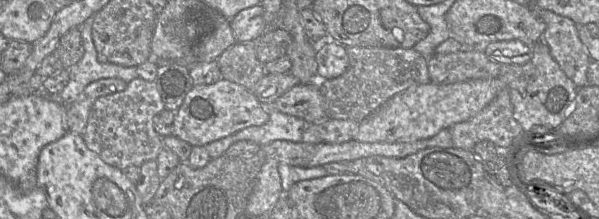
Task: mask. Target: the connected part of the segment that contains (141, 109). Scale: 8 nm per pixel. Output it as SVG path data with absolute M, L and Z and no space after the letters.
M139 76L129 83L124 91L99 97L92 105L85 131L82 134L86 146L107 164L120 170L129 166L141 167L145 162L156 160L163 148L163 139L156 133L153 118L165 109L156 82L146 81Z

